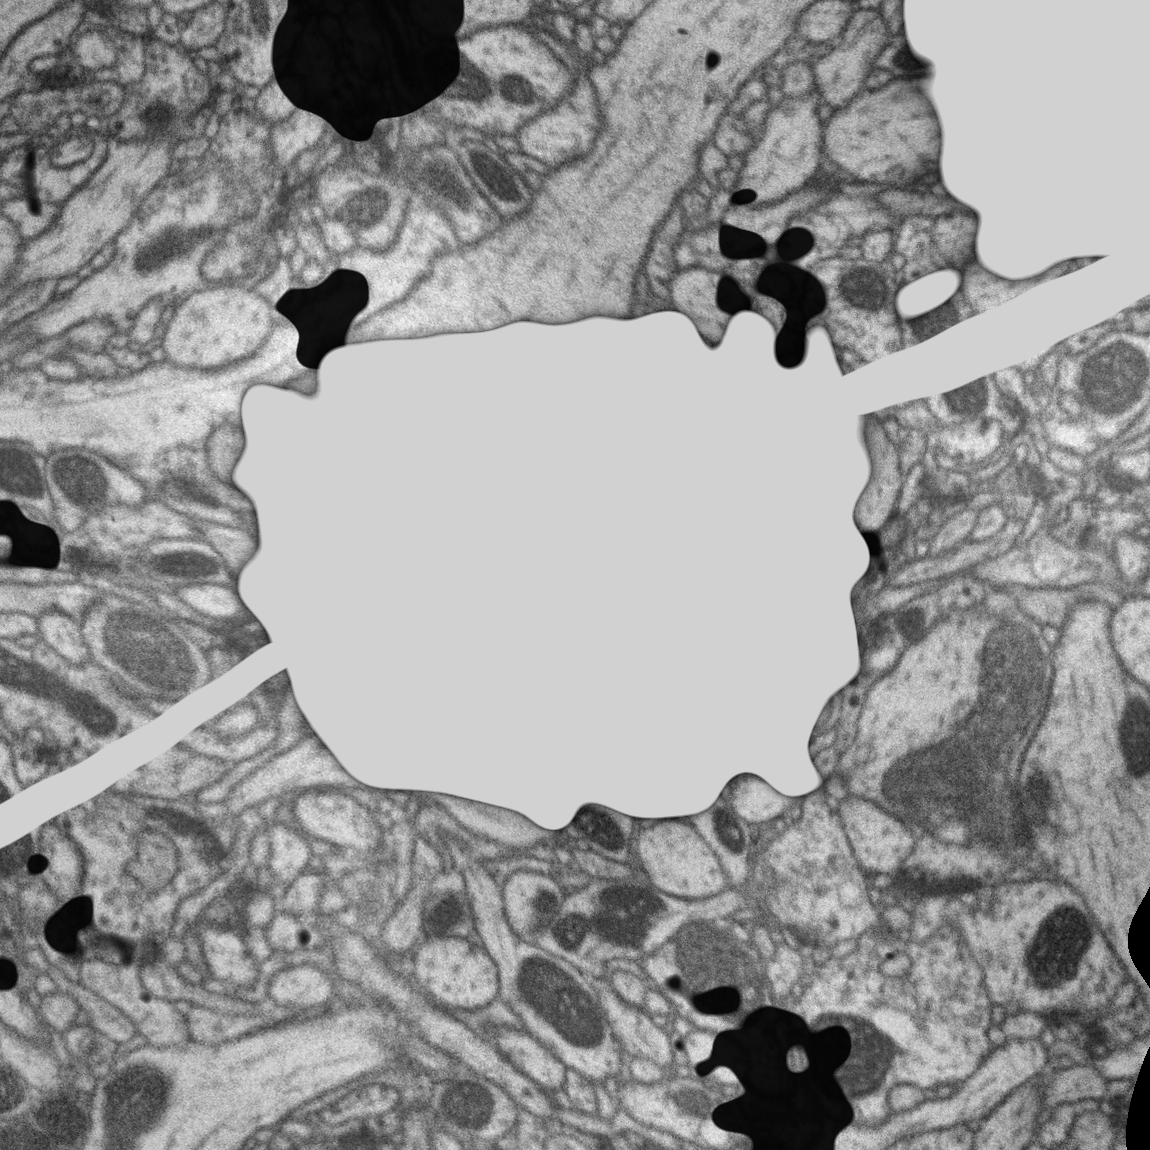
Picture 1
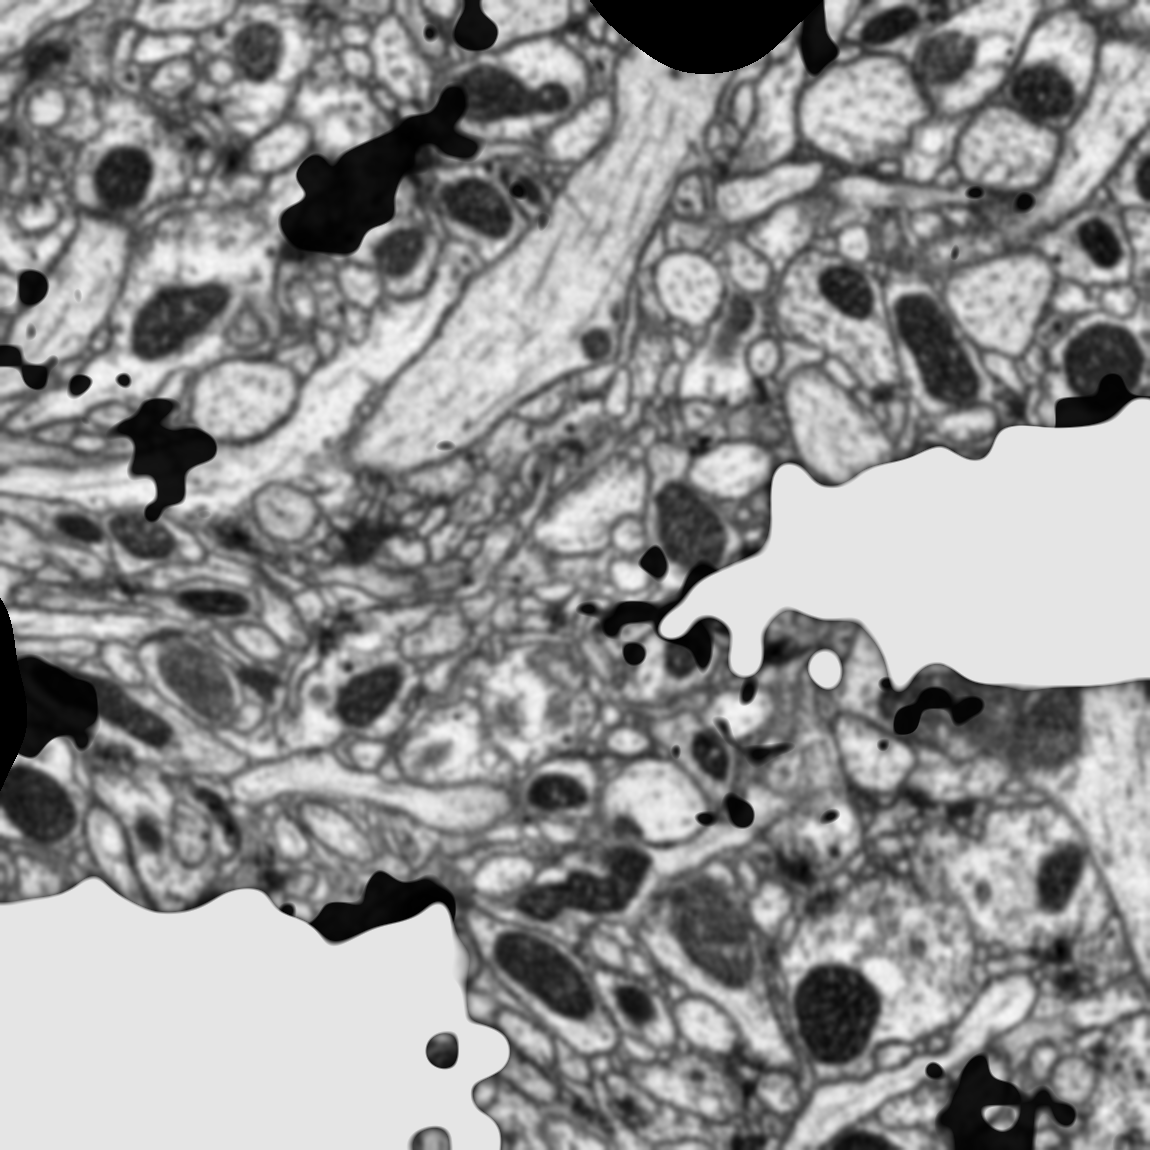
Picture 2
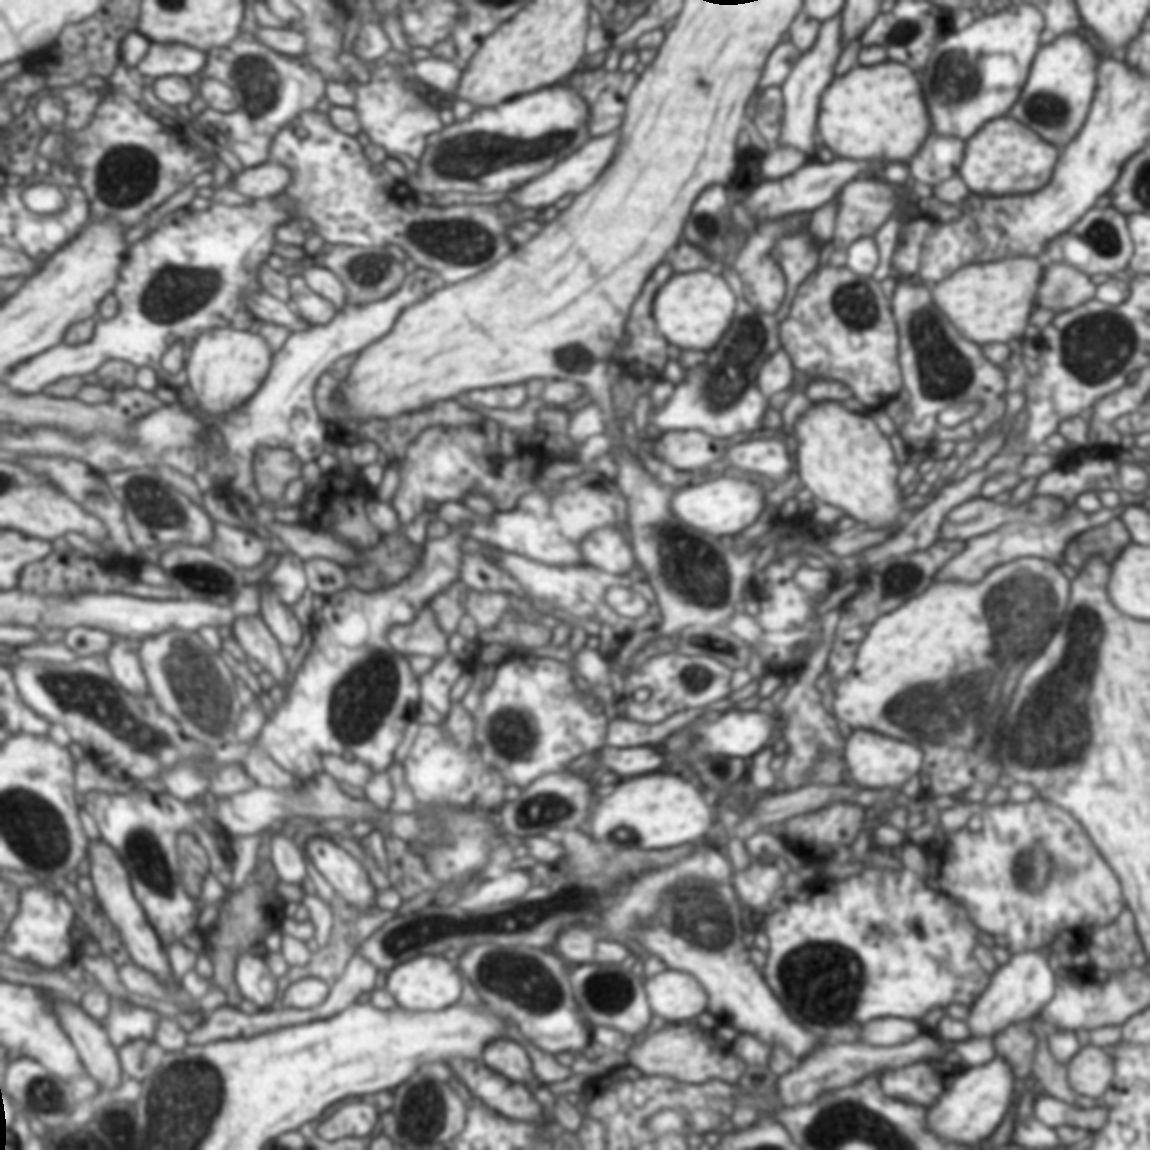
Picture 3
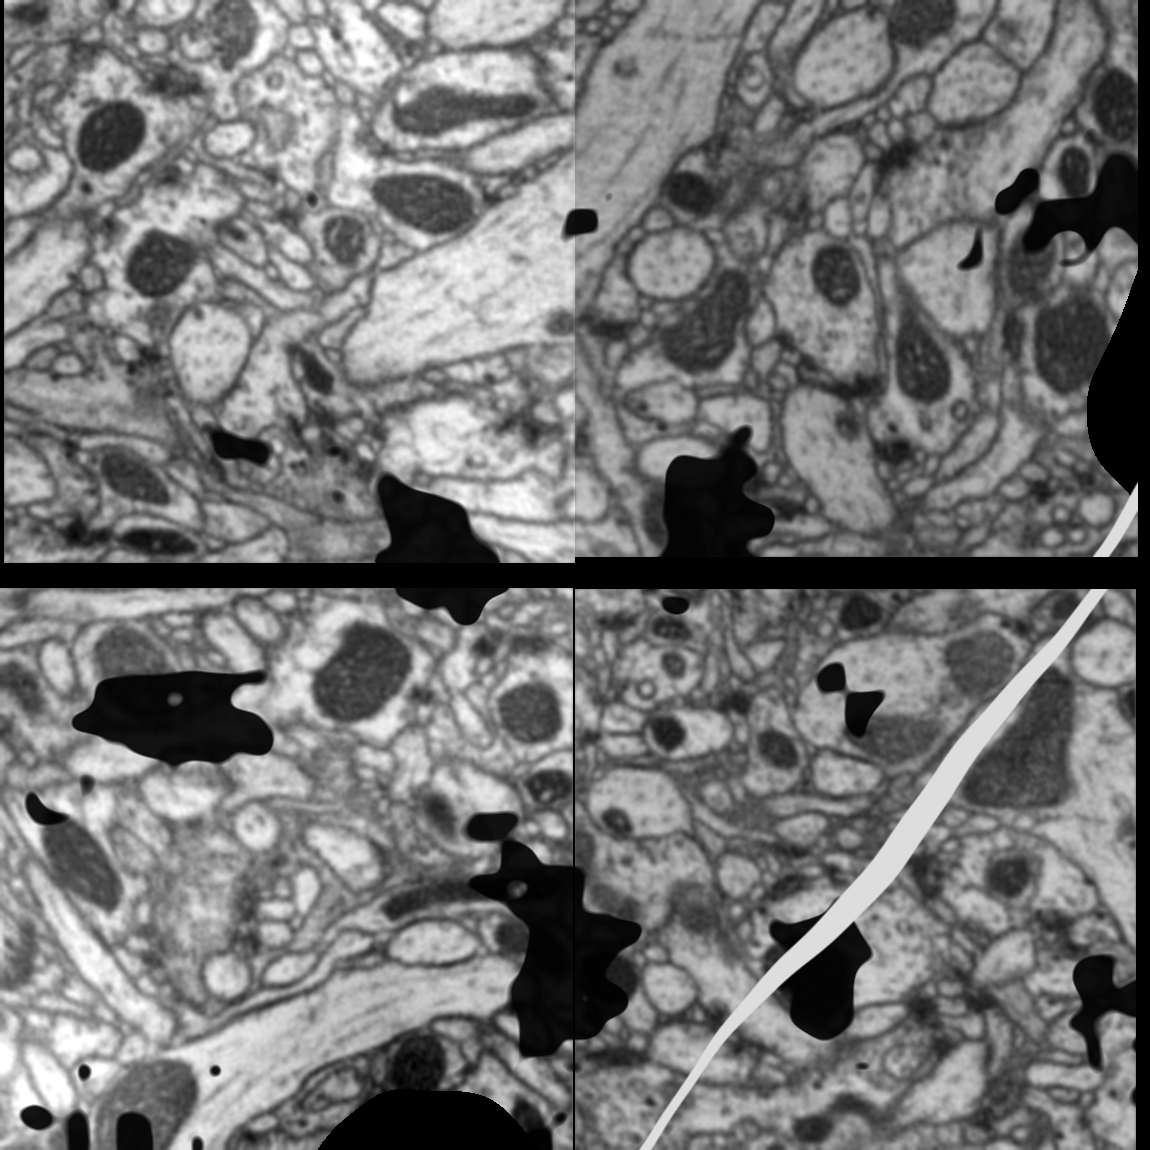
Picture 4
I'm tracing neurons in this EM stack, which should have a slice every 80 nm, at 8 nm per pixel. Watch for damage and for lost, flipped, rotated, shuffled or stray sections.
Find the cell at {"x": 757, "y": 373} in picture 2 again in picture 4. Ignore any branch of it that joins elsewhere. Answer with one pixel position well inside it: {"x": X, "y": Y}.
{"x": 760, "y": 327}

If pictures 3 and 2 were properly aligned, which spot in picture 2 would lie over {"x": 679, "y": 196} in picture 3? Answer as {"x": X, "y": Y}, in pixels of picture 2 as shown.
{"x": 663, "y": 179}

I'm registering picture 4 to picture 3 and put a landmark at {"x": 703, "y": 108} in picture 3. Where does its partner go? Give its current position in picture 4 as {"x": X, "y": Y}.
{"x": 681, "y": 77}

